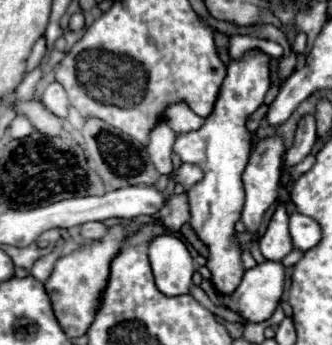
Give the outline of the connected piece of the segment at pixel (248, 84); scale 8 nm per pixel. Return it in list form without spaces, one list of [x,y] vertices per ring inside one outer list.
[[[259,48],[247,50],[239,60],[229,60],[215,110],[205,118],[205,124],[199,130],[179,136],[173,146],[173,152],[181,158],[181,162],[203,162],[203,180],[187,190],[191,204],[189,224],[209,246],[211,256],[207,260],[207,268],[213,272],[211,282],[223,294],[231,294],[245,272],[241,264],[241,246],[235,240],[235,222],[241,216],[245,200],[241,174],[253,148],[253,134],[247,130],[245,120],[263,104],[271,86],[269,64],[271,56]]]

